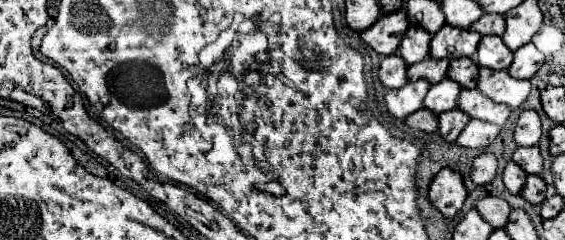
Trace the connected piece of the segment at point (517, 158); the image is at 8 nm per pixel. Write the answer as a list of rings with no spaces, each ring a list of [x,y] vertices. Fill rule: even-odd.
[[[539,145],[533,147],[517,147],[517,151],[513,153],[513,161],[517,165],[521,165],[527,173],[541,173],[543,169],[543,157],[539,151]]]

